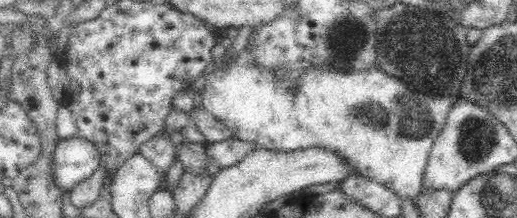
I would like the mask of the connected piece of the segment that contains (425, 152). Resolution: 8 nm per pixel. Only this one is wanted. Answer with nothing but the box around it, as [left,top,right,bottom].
[201,29,456,202]

